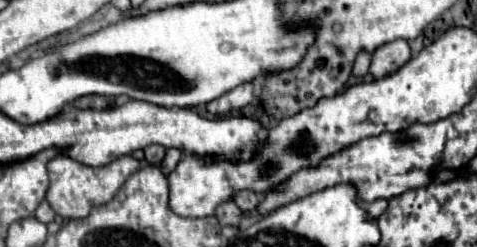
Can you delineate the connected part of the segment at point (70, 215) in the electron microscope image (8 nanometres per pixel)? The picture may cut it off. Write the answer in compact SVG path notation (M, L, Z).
M57 155L55 159L49 161L47 169L49 169L49 189L45 195L47 203L63 219L79 219L89 215L91 205L95 207L95 205L109 203L113 195L119 191L119 187L127 181L127 177L139 169L139 161L133 159L131 155L123 155L105 167L85 167L75 159Z

